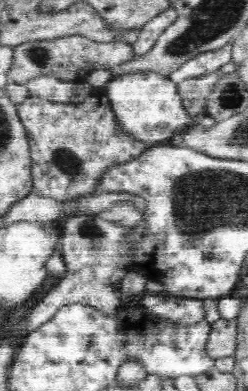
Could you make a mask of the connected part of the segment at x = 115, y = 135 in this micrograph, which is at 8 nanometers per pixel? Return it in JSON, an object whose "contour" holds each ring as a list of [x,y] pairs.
{"contour":[[[100,92],[81,106],[29,96],[17,111],[29,140],[33,189],[58,202],[78,200],[84,193],[96,192],[96,182],[110,164],[128,162],[145,150],[144,144],[127,135],[116,119],[111,100]]]}

